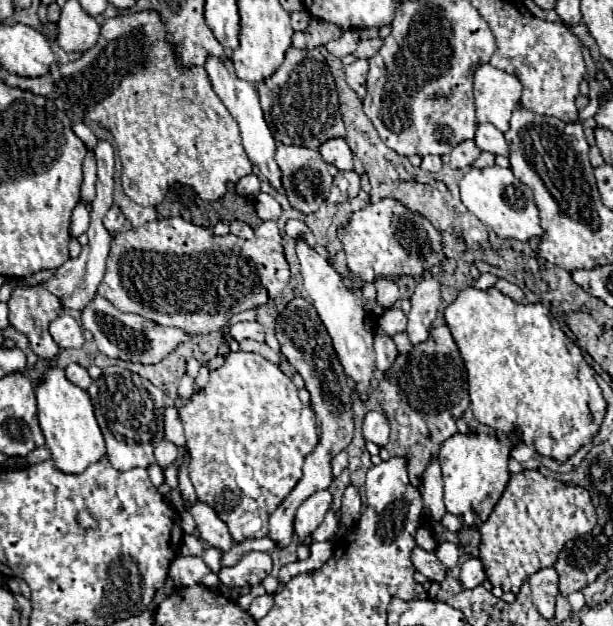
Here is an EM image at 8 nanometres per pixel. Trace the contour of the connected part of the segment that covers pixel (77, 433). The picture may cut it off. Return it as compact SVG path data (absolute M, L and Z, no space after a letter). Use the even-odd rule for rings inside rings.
M47 364L41 380L35 386L39 424L45 436L45 444L51 452L51 460L65 474L81 474L85 468L105 456L103 434L93 414L93 404L87 390L75 386L65 376L65 368Z

